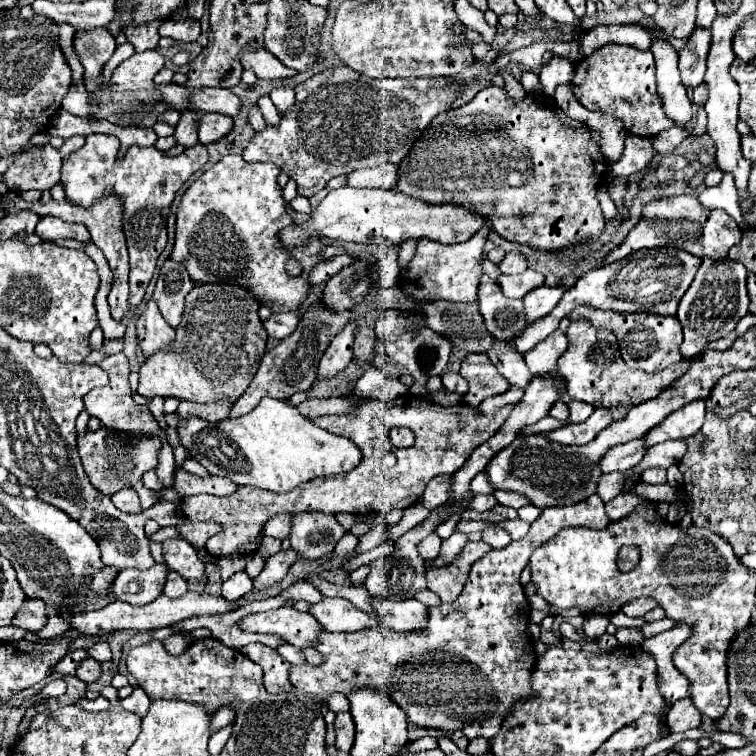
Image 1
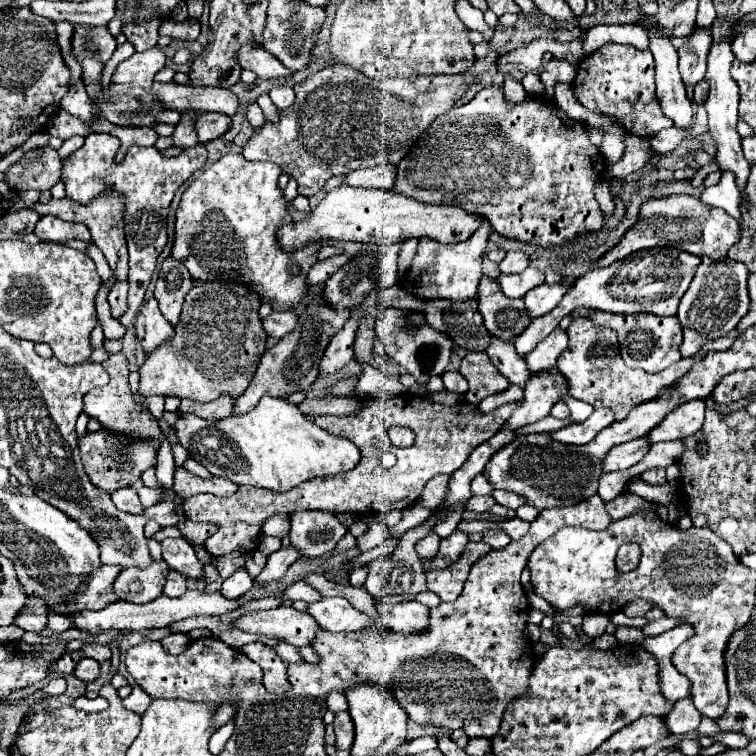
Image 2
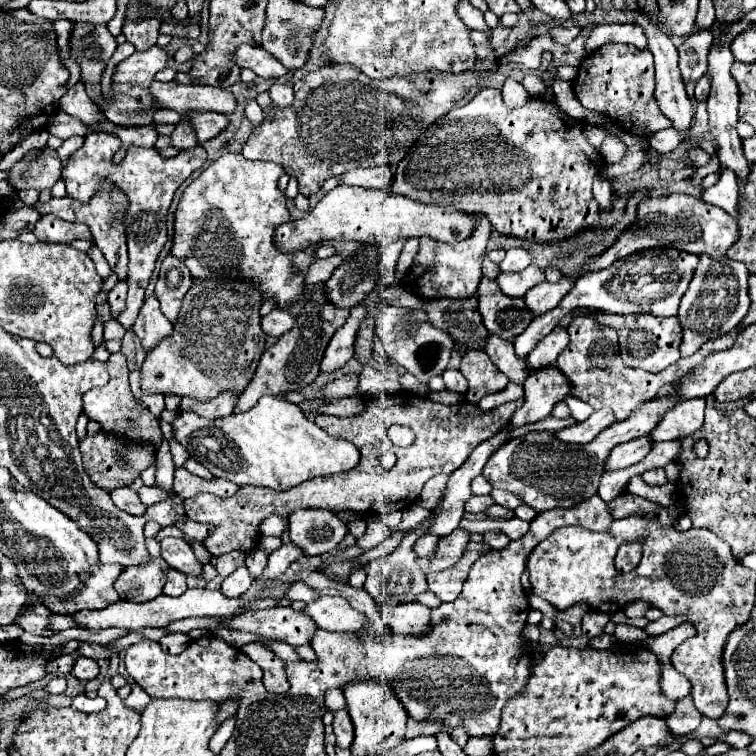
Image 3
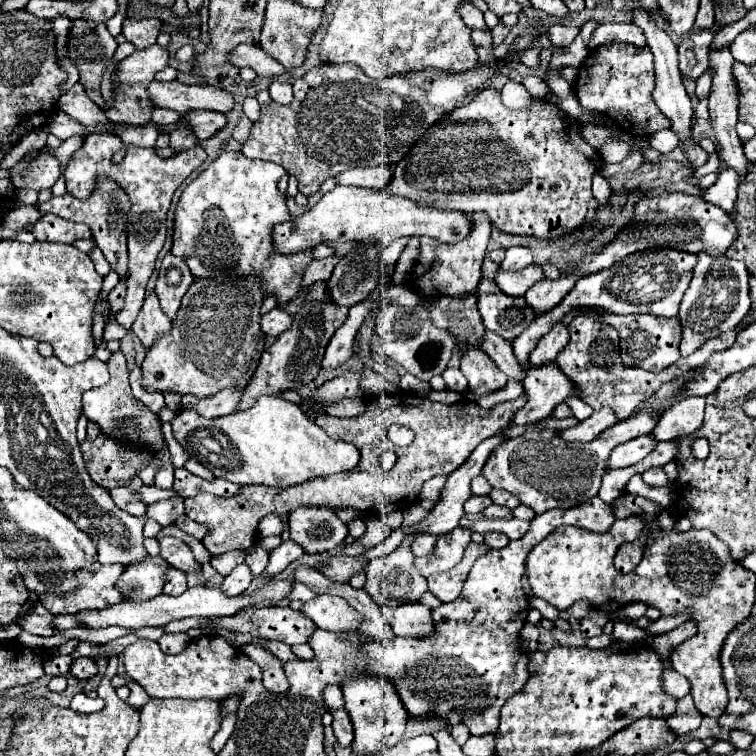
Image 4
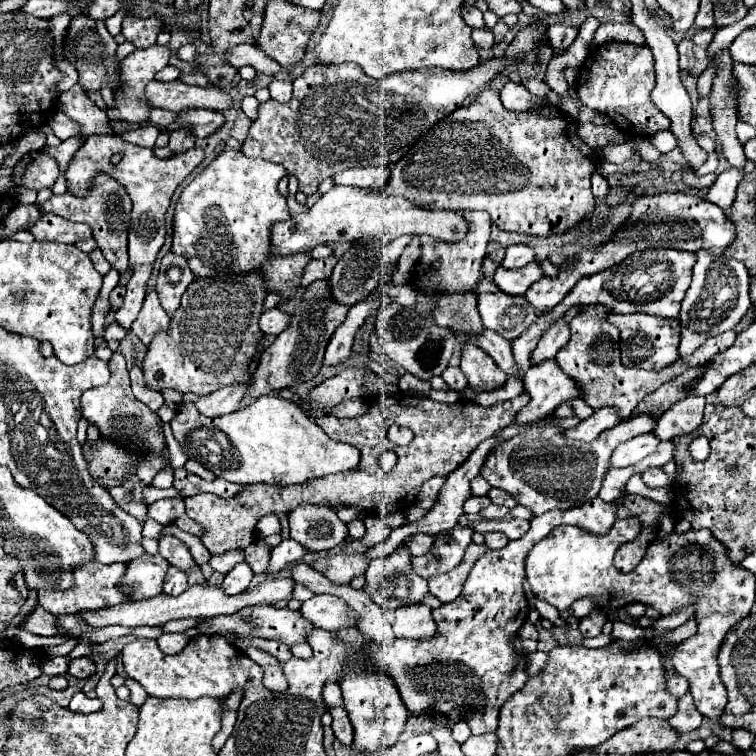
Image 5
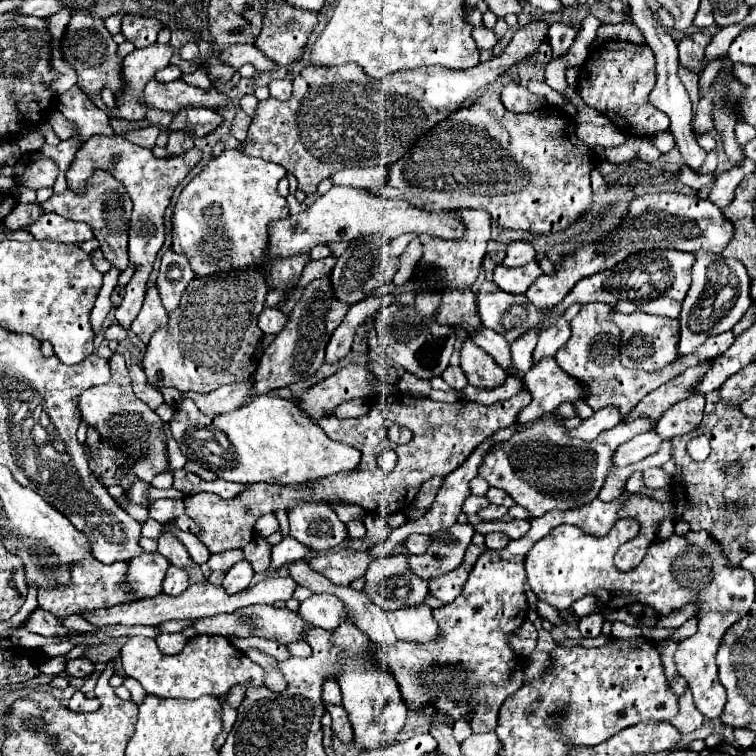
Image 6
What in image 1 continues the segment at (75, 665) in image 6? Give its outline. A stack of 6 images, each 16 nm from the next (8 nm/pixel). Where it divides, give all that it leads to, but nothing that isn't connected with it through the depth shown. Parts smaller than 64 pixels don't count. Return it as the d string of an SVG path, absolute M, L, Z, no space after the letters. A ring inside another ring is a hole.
M92 658L82 660L78 664L78 668L76 668L76 678L80 678L86 684L98 680L98 676L100 676L100 664L96 660L92 660Z

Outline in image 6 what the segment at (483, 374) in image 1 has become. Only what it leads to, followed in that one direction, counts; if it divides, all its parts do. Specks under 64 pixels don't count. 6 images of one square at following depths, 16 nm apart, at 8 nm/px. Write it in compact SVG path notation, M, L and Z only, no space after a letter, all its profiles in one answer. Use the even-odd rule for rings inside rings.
M466 340L462 346L462 362L460 362L470 384L480 388L494 388L504 382L506 372L472 340Z

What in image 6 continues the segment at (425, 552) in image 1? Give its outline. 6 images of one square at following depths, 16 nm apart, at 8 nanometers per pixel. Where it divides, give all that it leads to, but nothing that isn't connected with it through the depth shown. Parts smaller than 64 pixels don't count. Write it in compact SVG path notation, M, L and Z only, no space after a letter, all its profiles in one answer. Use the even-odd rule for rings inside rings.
M412 534L412 536L408 536L402 544L404 544L412 554L420 554L420 552L426 552L428 538L426 538L426 536L420 536L420 534Z

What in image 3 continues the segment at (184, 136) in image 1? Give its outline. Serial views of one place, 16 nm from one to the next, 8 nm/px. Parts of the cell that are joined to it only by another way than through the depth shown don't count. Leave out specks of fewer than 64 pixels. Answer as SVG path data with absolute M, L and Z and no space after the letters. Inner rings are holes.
M182 120L178 124L178 128L170 134L170 138L172 138L172 148L176 148L176 150L188 150L198 144L198 138L192 132L192 126L188 124L188 120Z

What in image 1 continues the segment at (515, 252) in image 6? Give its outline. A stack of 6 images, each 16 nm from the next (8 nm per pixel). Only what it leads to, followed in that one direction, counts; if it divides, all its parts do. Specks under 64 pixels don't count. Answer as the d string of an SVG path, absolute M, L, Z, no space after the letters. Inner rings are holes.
M510 252L500 262L500 272L502 274L518 274L518 272L524 272L526 268L528 268L528 262L526 262L524 254L520 254L520 252Z

